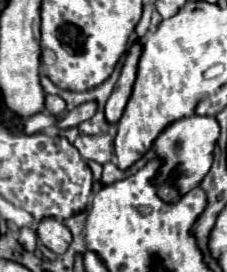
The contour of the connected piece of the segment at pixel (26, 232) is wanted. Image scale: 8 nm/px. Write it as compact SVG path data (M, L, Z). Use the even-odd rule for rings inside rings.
M20 229L20 237L18 237L20 245L26 249L26 251L34 251L36 249L36 233L30 231L30 229Z

